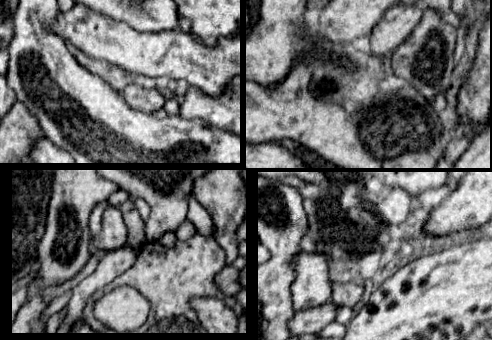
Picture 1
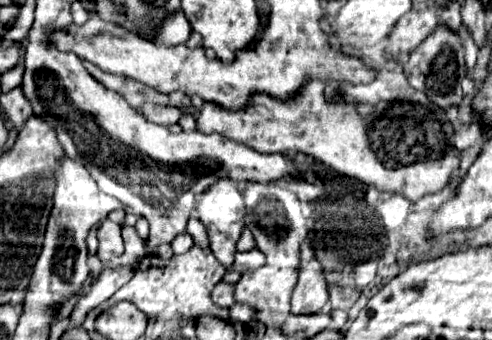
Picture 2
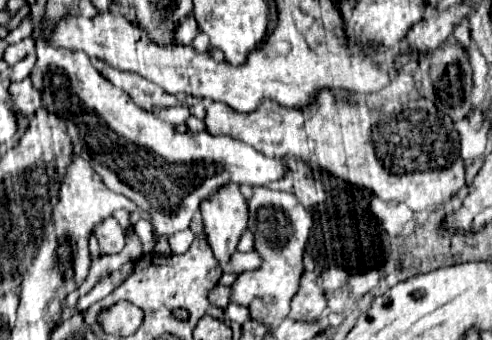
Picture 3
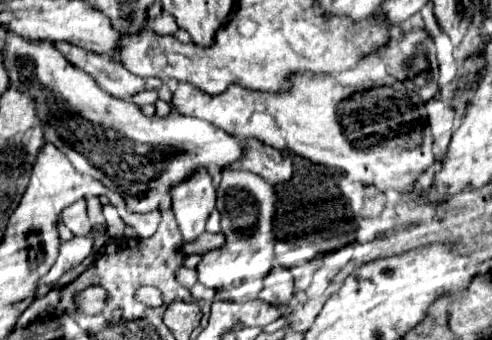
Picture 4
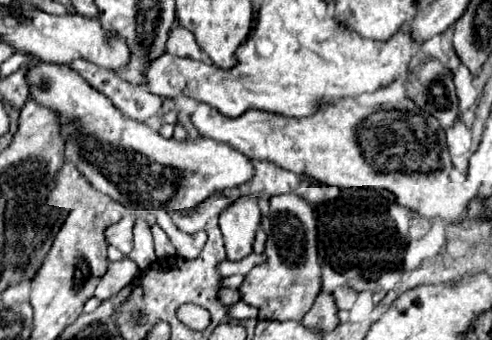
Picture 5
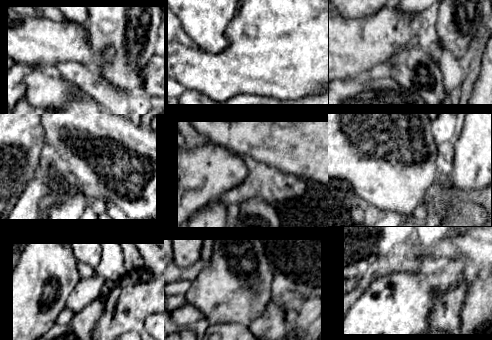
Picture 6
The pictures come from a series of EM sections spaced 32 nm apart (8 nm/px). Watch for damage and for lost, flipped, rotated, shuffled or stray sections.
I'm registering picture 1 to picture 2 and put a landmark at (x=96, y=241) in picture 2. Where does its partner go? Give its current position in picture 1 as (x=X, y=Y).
(x=98, y=227)

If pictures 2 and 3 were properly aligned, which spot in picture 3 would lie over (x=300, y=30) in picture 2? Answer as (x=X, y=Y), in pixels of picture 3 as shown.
(x=310, y=33)

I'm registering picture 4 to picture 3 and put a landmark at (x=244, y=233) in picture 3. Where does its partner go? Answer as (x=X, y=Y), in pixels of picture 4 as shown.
(x=213, y=213)

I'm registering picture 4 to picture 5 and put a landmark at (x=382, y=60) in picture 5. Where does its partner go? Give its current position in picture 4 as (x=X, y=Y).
(x=363, y=37)

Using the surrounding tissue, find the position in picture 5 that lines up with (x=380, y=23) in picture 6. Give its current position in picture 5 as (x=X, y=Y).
(x=397, y=44)

